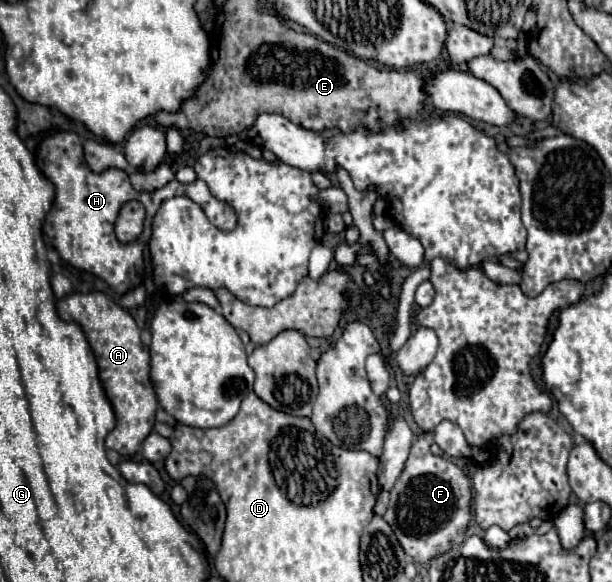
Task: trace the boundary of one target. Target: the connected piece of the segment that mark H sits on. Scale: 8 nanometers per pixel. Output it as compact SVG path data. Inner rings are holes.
M58 131L44 135L41 146L35 154L35 162L39 170L55 184L55 200L53 200L53 208L45 218L43 232L49 236L49 240L53 242L53 246L57 248L57 252L65 262L69 262L79 270L85 270L103 278L117 294L125 294L141 282L139 272L143 268L145 246L151 238L151 220L163 200L173 196L185 196L193 200L203 208L209 220L221 230L231 230L237 224L237 216L233 208L215 200L203 180L195 180L191 184L179 184L177 180L173 180L165 188L155 192L135 192L129 182L129 176L123 170L109 168L101 174L95 174L85 164L81 140L73 132ZM129 200L139 200L145 206L147 210L145 232L135 242L121 244L115 236L115 220L121 206Z

